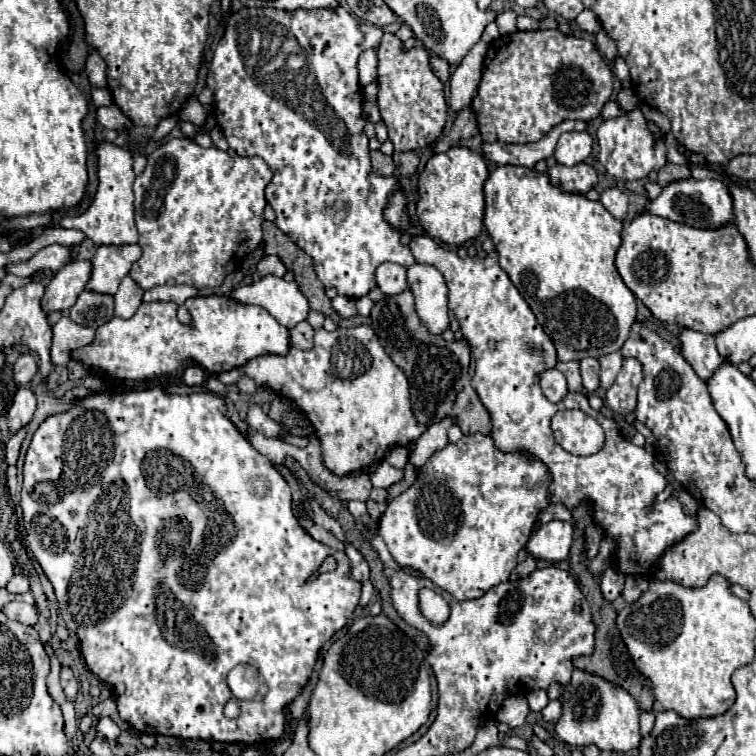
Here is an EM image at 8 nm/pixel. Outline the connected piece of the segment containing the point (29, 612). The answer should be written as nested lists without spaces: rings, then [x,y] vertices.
[[[14,600],[14,602],[6,604],[6,608],[2,608],[2,612],[6,612],[6,616],[10,620],[18,620],[28,626],[34,626],[38,622],[38,608],[32,604],[26,604],[26,602]]]

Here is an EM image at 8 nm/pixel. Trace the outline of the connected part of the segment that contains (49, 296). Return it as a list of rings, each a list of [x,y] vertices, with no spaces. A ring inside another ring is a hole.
[[[72,260],[66,266],[62,266],[46,286],[42,298],[44,312],[52,314],[70,310],[78,294],[84,290],[86,282],[90,280],[90,268],[92,266],[86,260]]]

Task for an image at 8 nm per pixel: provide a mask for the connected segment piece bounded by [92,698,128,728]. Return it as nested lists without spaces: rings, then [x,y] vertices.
[[[106,698],[106,700],[102,700],[100,704],[96,704],[96,706],[92,708],[92,714],[94,714],[96,718],[108,716],[108,718],[112,718],[116,724],[120,724],[122,728],[128,728],[128,724],[118,716],[118,710],[116,710],[116,702],[114,702],[114,698]]]

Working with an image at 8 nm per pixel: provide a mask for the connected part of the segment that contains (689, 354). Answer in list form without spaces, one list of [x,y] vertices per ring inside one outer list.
[[[684,330],[680,334],[680,350],[684,354],[684,358],[692,364],[692,368],[696,370],[696,374],[702,380],[710,380],[714,376],[714,372],[724,364],[722,356],[716,350],[714,344],[714,336],[712,334],[702,334],[702,332],[694,332],[694,330]]]

